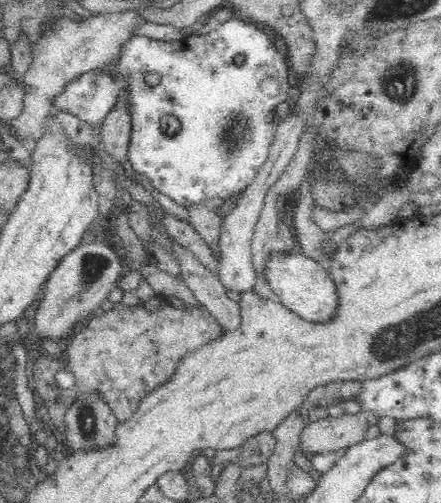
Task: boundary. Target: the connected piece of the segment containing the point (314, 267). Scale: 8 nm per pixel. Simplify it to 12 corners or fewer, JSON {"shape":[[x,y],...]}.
{"shape":[[274,252],[265,278],[301,319],[327,323],[339,294],[302,252]]}

